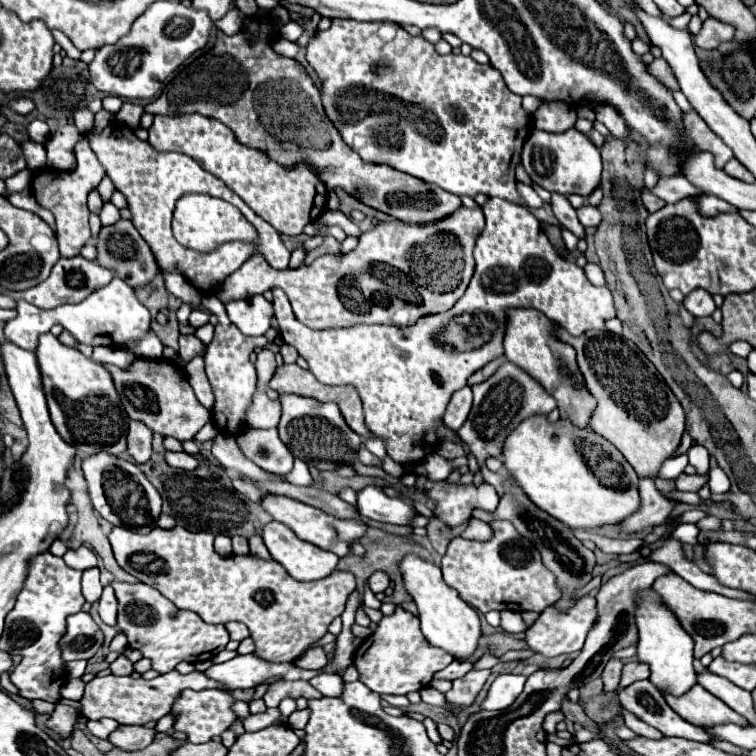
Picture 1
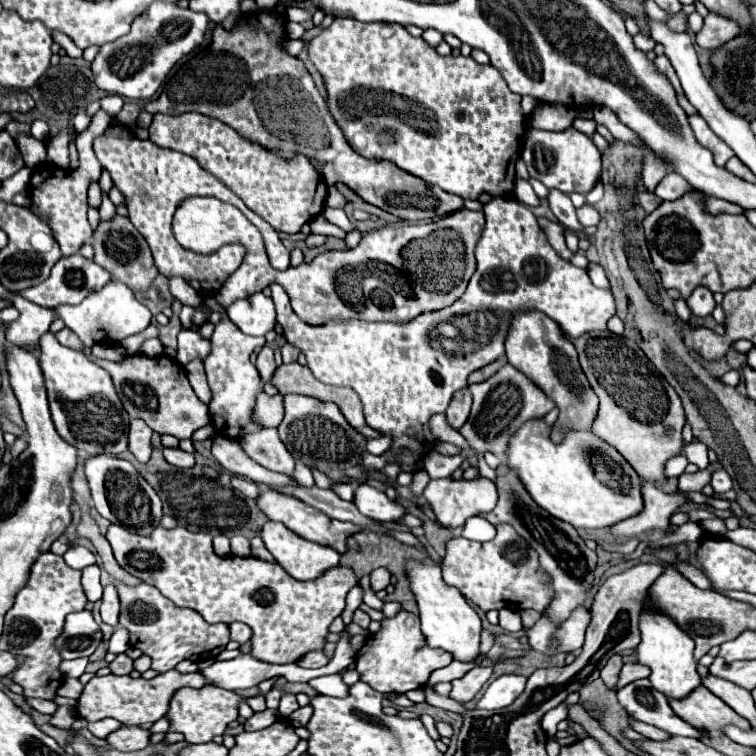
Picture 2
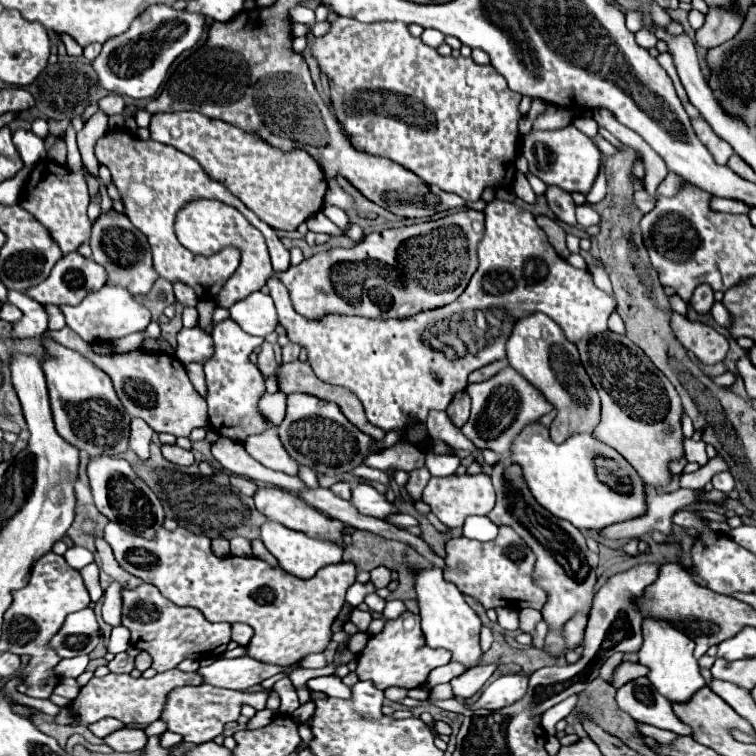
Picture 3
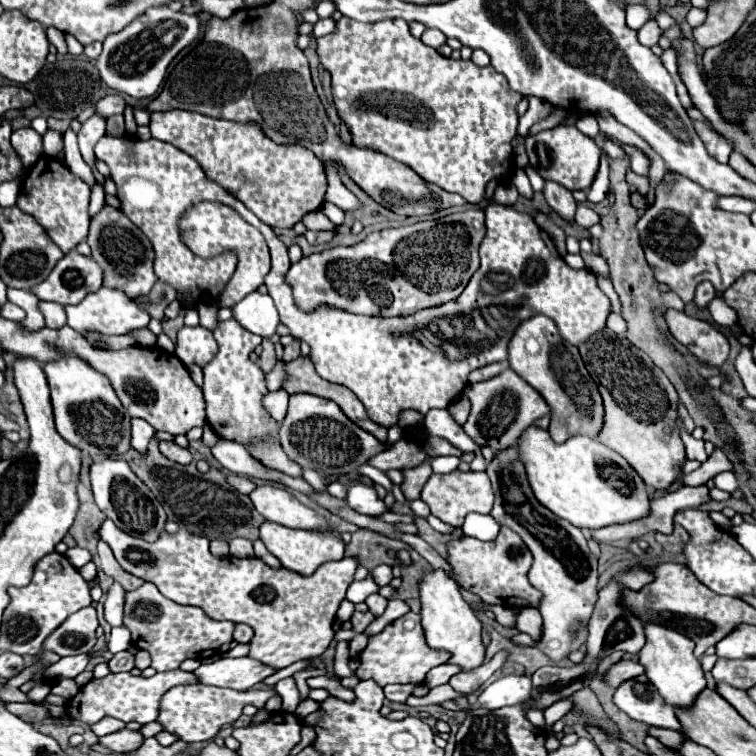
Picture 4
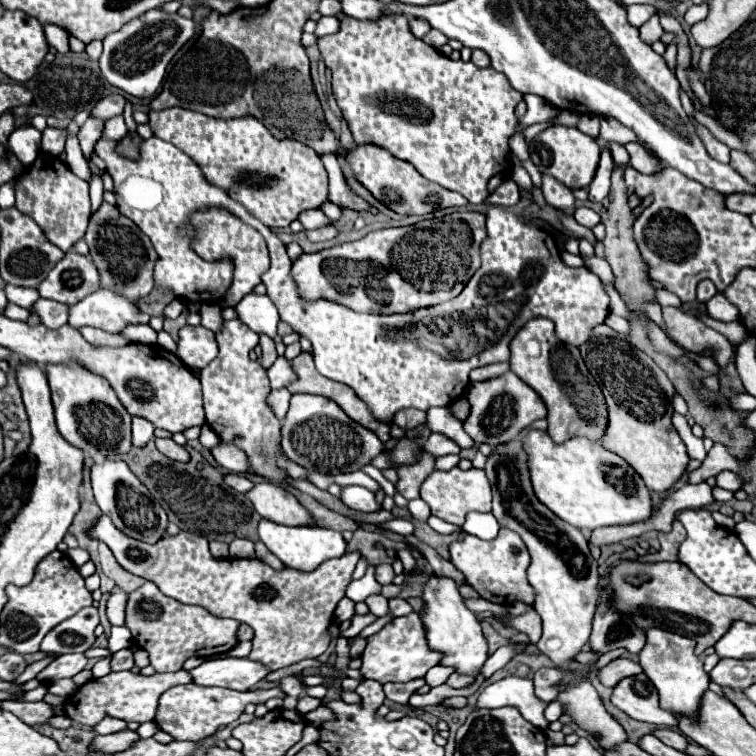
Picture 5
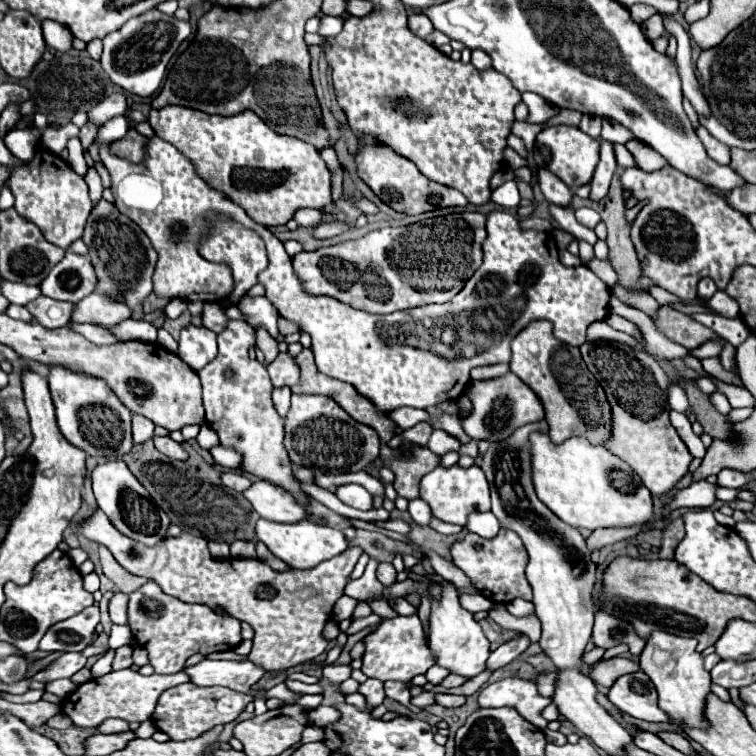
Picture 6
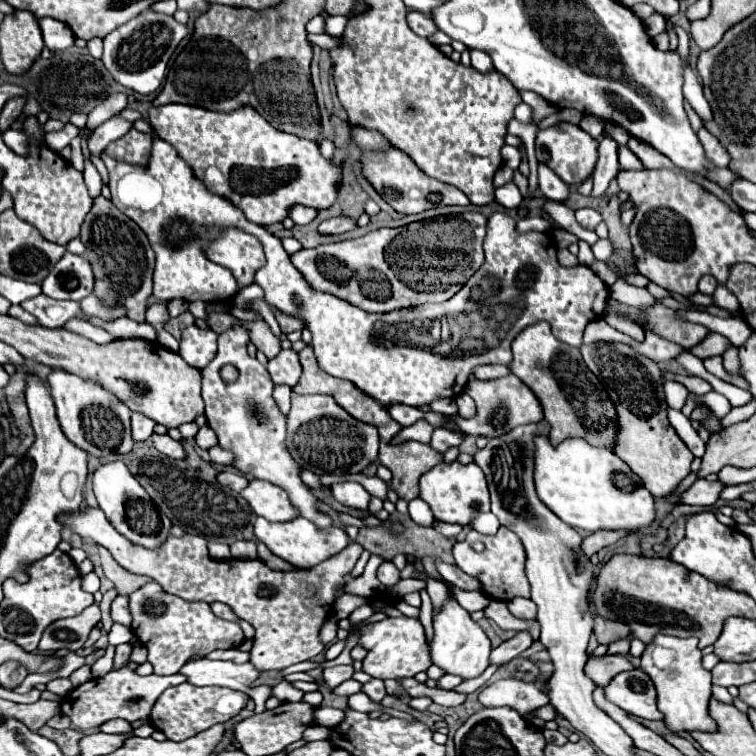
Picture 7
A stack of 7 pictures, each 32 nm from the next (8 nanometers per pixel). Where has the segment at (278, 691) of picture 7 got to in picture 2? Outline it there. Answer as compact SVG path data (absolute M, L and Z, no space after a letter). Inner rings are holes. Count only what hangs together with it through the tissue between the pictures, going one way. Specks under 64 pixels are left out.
M204 686L204 688L180 688L180 692L176 692L176 696L172 696L164 718L170 722L172 732L180 732L186 736L186 742L202 744L202 742L210 742L214 736L224 734L226 726L230 722L238 720L240 702L248 702L254 712L266 710L266 700L262 694L244 698L232 690L224 690L218 686Z

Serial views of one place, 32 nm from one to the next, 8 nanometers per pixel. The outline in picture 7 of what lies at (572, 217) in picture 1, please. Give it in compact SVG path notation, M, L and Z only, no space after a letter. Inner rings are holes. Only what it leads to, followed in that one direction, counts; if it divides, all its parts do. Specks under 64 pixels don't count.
M538 164L538 182L546 198L556 202L564 202L568 198L568 186L552 172L552 168L548 168L548 164Z

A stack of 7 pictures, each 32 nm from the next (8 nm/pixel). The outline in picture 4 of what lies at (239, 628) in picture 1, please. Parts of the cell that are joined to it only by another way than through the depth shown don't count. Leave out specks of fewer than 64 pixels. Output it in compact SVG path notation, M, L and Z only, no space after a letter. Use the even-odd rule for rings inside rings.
M236 624L236 630L234 630L236 642L250 642L252 636L254 636L254 630L248 624Z

